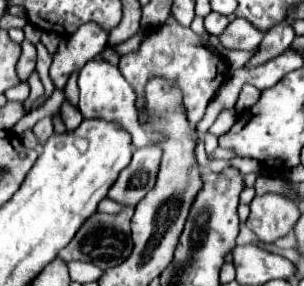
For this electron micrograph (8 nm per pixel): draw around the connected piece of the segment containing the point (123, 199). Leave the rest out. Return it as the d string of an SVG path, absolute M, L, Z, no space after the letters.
M154 146L136 150L132 162L120 172L118 180L108 190L108 198L122 206L136 206L156 182L160 156L162 150Z

